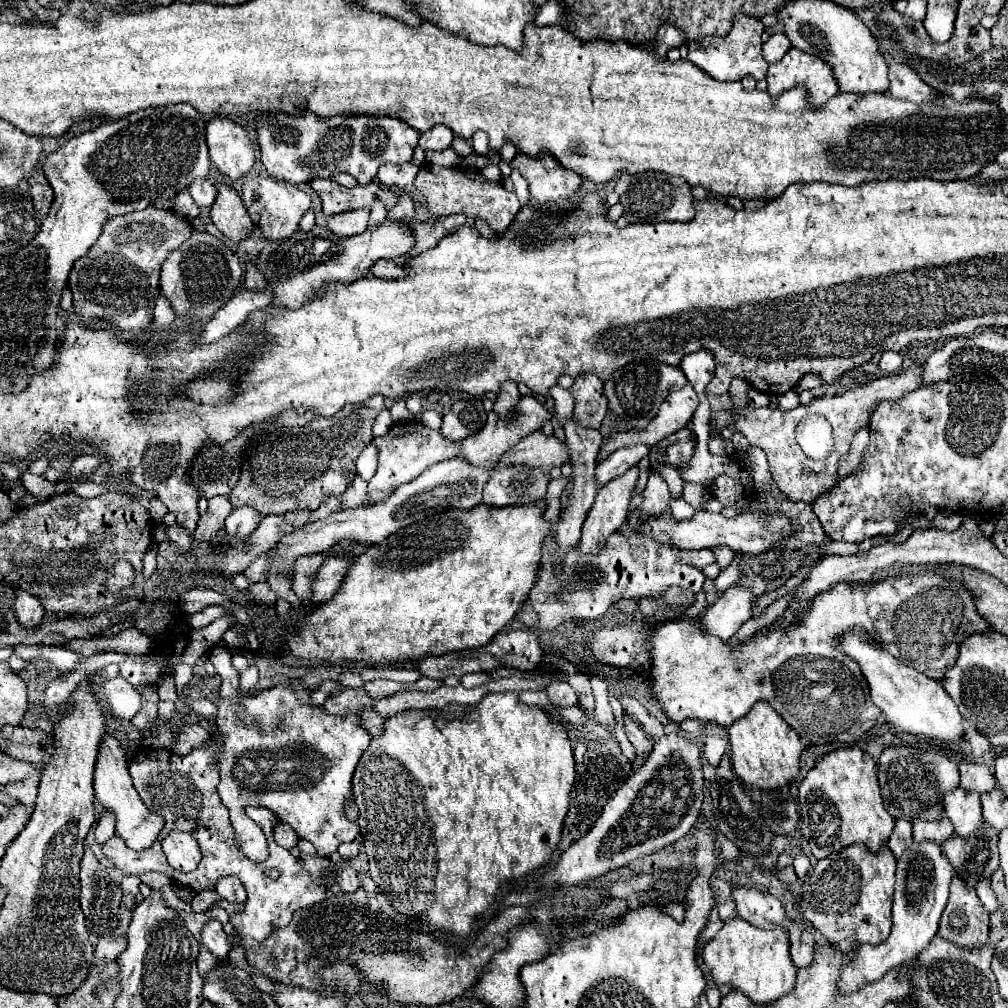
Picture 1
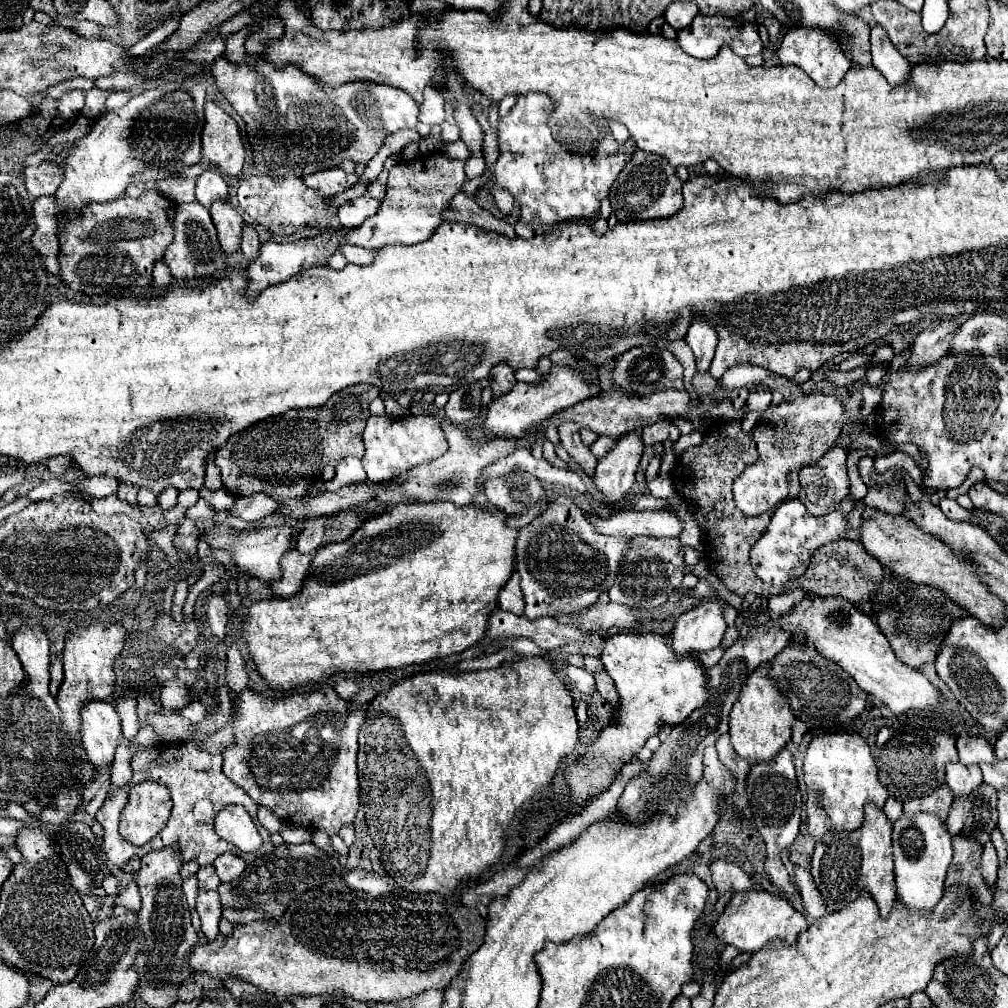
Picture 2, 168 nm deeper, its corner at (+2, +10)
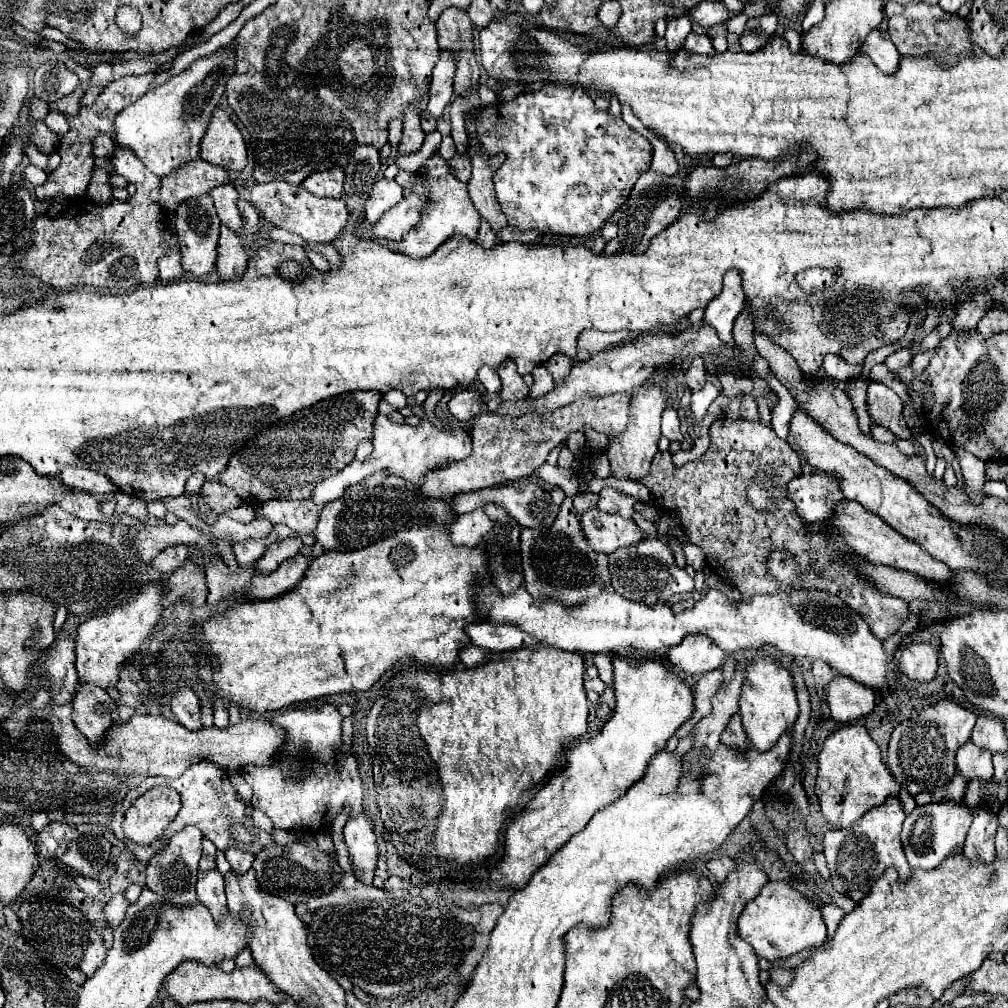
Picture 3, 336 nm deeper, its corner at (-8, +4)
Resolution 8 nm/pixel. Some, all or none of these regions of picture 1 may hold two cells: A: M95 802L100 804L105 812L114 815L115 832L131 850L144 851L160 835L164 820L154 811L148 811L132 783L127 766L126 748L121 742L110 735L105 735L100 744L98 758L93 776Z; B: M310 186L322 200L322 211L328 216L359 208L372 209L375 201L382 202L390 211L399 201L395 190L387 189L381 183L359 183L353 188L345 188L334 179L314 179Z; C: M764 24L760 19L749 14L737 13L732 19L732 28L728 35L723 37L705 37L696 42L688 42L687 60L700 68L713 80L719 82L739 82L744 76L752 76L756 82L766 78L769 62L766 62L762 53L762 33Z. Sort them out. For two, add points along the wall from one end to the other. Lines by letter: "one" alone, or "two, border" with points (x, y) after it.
A: one
B: one
C: one

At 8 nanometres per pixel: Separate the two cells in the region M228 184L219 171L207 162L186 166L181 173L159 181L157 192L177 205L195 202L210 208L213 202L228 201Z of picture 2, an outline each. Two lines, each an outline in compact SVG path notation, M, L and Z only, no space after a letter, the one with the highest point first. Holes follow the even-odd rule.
M203 161L193 164L193 166L186 166L181 173L176 173L173 177L159 181L157 192L177 205L185 204L184 202L195 202L196 179L207 168L207 162Z
M208 166L196 179L195 198L199 204L209 209L213 202L228 201L228 189L228 184L219 171Z

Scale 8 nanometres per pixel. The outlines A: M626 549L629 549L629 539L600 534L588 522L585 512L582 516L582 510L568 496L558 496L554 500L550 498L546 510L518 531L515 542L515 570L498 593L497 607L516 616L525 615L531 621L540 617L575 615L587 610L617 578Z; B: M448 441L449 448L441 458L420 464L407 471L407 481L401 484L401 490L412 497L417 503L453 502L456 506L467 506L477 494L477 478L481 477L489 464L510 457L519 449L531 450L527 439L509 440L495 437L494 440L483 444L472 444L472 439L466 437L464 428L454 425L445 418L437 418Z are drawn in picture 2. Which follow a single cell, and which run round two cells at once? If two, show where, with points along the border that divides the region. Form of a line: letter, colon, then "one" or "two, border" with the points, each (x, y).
A: two, border (516, 569), (519, 578), (519, 588), (524, 602), (524, 614)
B: one

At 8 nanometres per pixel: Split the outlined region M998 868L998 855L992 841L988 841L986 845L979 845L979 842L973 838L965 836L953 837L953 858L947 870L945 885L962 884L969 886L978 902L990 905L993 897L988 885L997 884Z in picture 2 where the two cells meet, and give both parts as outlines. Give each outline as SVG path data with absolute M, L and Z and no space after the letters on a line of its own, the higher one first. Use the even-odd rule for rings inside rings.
M953 837L953 858L947 870L945 885L969 886L978 902L990 905L992 894L981 873L983 845L973 838Z
M992 841L983 845L981 857L981 873L986 885L992 886L997 884L997 870L999 868L998 855Z

